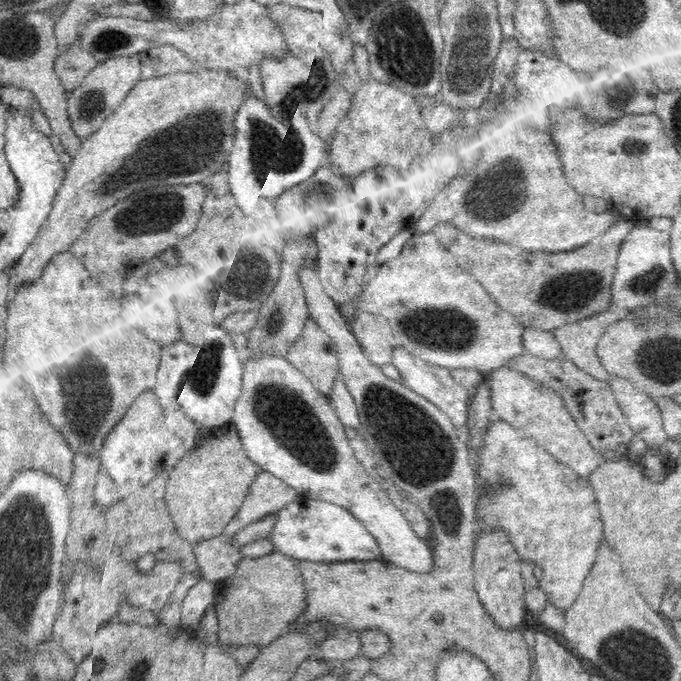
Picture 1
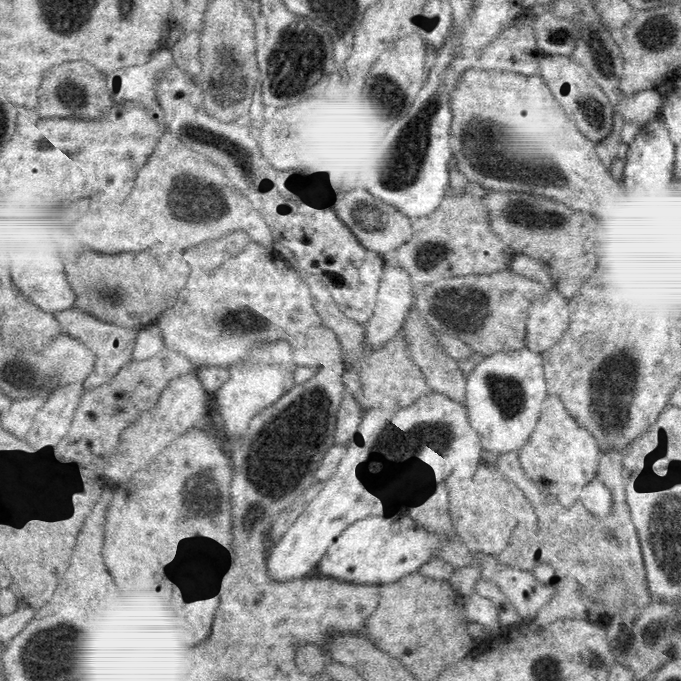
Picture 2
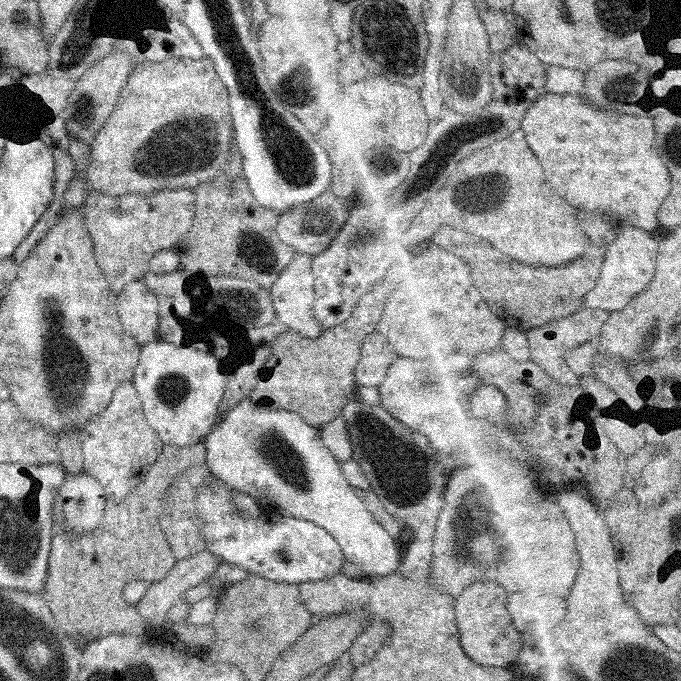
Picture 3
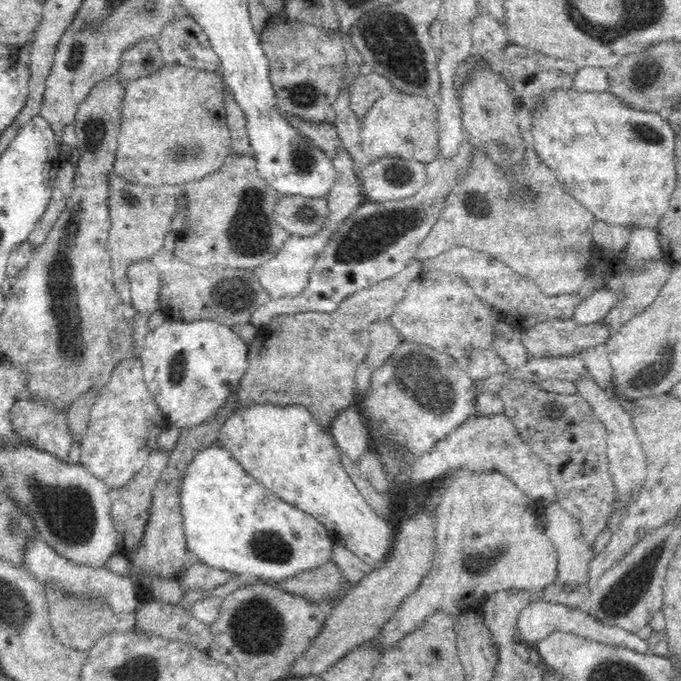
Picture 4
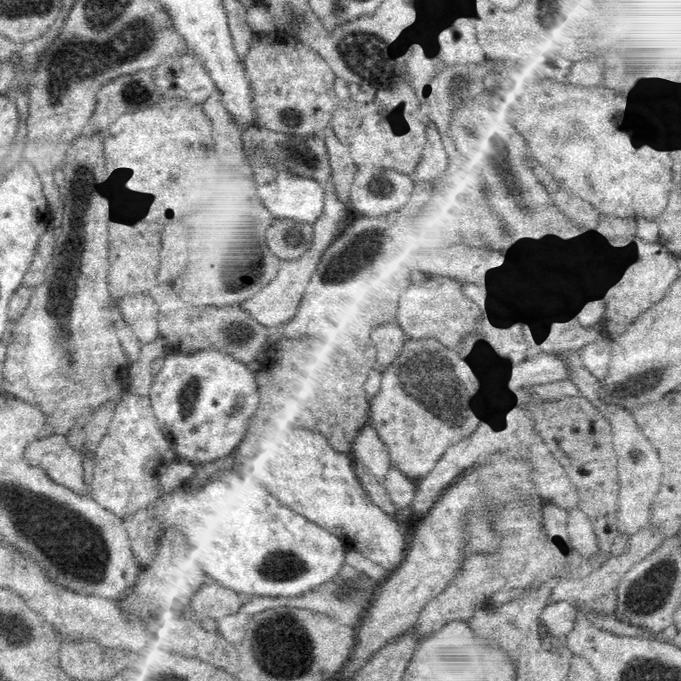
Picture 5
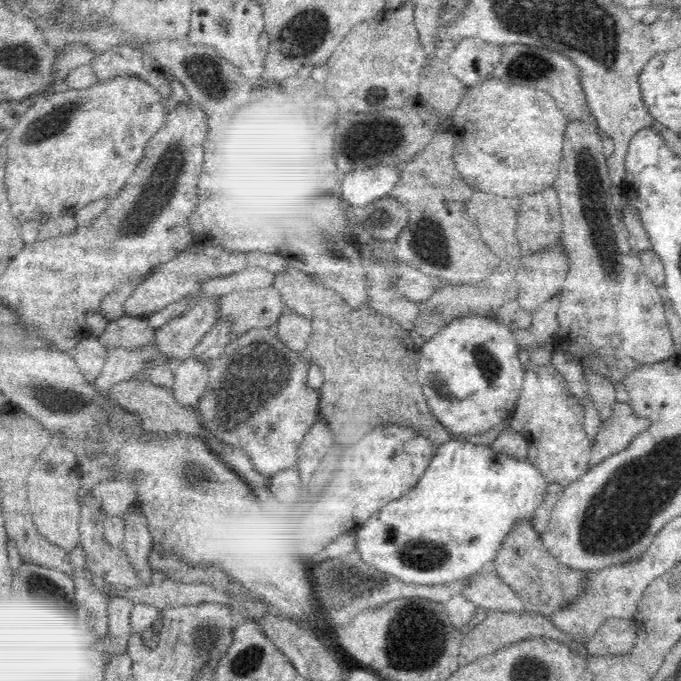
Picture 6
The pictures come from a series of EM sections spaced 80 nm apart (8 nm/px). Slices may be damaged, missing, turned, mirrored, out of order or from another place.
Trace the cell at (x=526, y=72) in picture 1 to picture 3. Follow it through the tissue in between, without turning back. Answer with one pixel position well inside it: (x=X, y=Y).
(x=559, y=80)

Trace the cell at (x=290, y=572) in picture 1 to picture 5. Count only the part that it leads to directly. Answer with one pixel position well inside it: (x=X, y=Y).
(x=289, y=653)

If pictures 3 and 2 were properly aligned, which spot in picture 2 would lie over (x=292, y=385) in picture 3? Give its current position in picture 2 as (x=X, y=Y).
(x=397, y=385)

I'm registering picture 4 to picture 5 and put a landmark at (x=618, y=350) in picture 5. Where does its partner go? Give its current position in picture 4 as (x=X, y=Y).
(x=615, y=353)

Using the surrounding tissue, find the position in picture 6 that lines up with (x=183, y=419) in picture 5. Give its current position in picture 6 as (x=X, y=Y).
(x=498, y=392)

